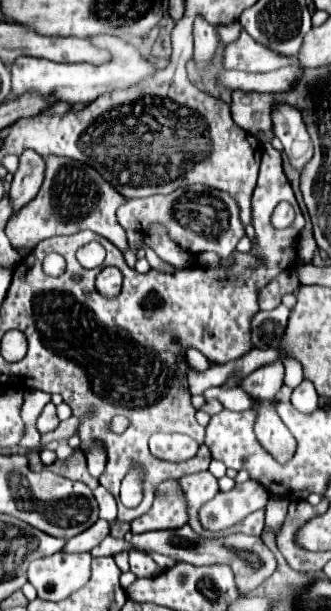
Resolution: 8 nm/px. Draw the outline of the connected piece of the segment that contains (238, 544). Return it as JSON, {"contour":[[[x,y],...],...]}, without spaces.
{"contour":[[[184,525],[184,527],[178,527],[178,529],[148,531],[148,533],[142,533],[142,535],[134,535],[132,537],[132,545],[138,547],[138,549],[146,549],[146,551],[156,551],[156,553],[168,555],[168,557],[172,557],[176,561],[184,561],[184,563],[190,563],[190,565],[196,565],[196,567],[228,565],[234,571],[234,575],[236,575],[238,591],[242,591],[242,595],[254,591],[276,569],[276,557],[262,543],[262,539],[260,537],[252,537],[252,535],[242,535],[242,533],[208,539],[208,537],[202,537],[202,535],[194,533],[194,529],[190,525]]]}

